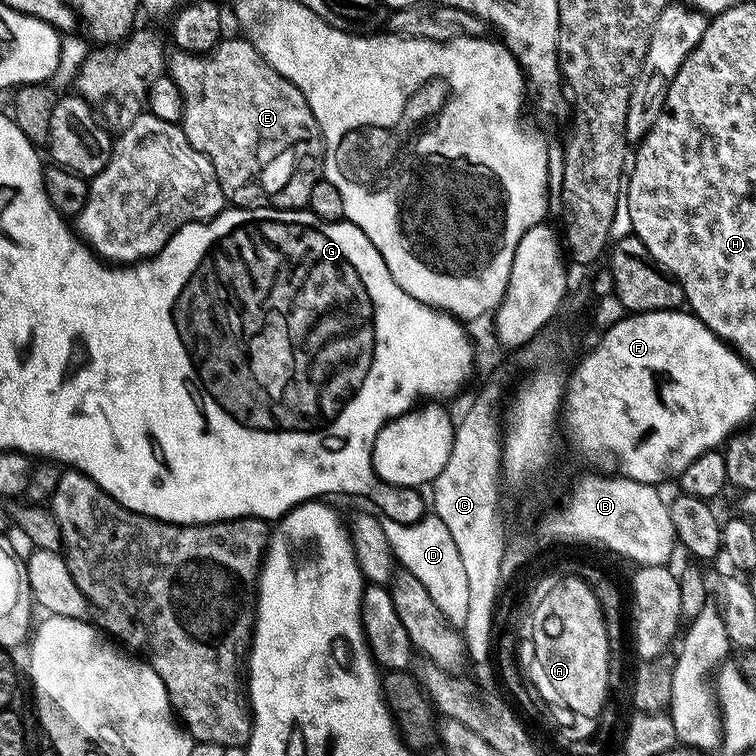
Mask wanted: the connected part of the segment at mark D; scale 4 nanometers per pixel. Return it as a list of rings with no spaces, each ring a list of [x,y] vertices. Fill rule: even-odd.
[[[428,514],[417,524],[384,520],[383,525],[395,563],[410,570],[414,578],[422,581],[422,586],[426,586],[430,598],[434,598],[438,610],[446,614],[451,624],[463,626],[466,614],[469,613],[469,581],[466,578],[465,567],[462,566],[461,555],[458,554],[458,545],[445,523],[436,515]]]

